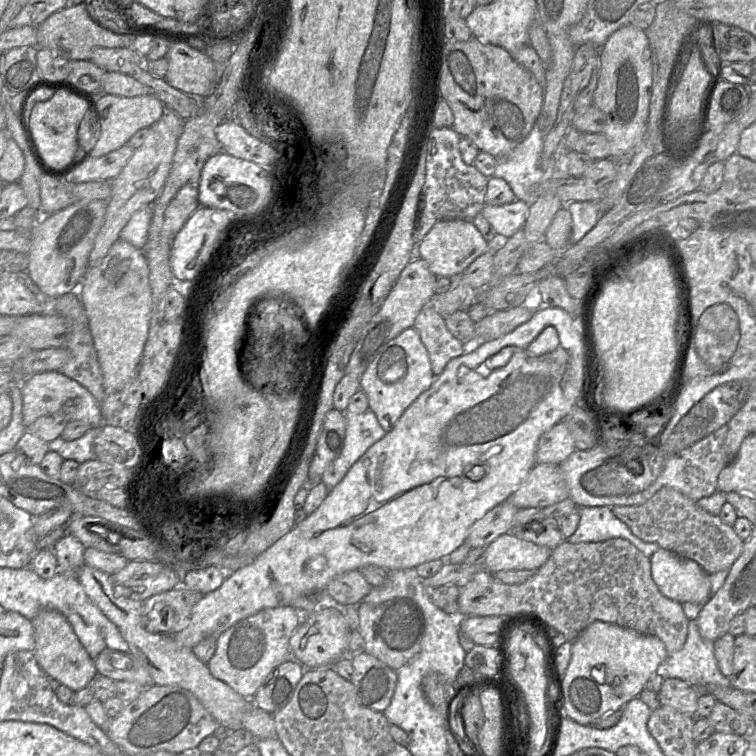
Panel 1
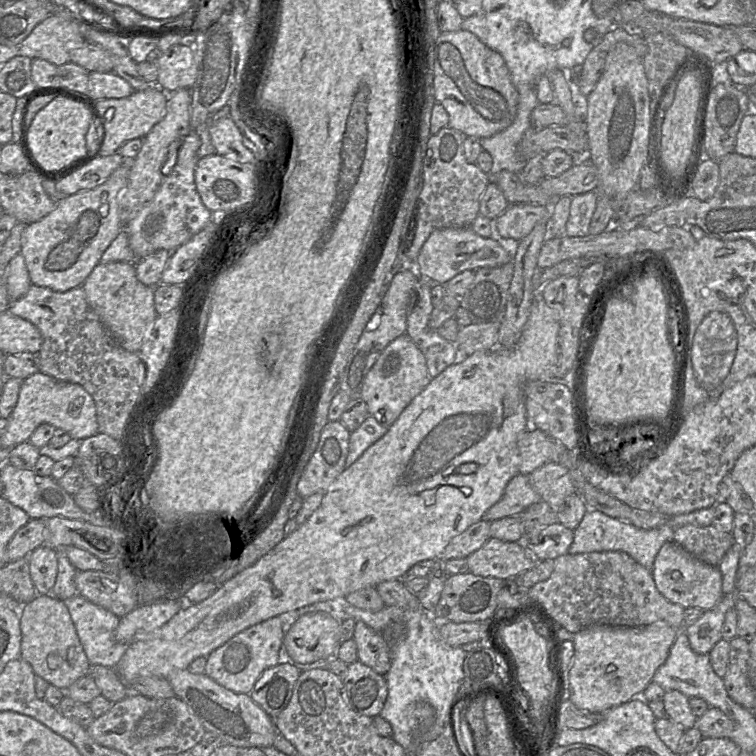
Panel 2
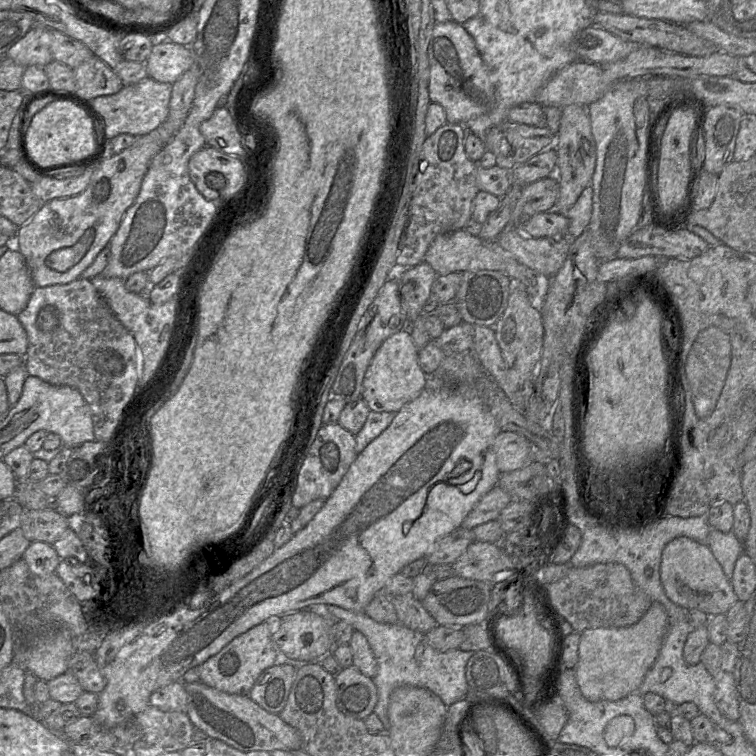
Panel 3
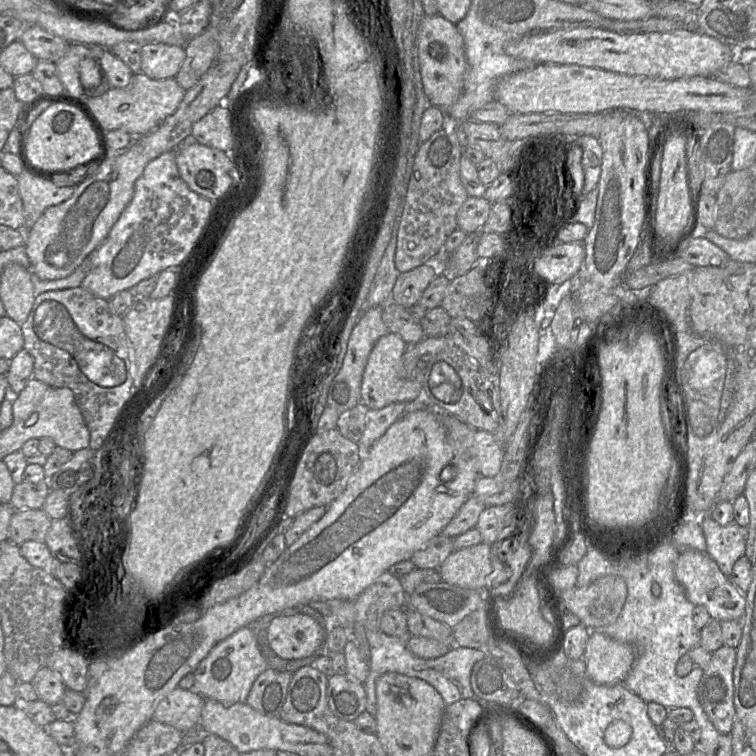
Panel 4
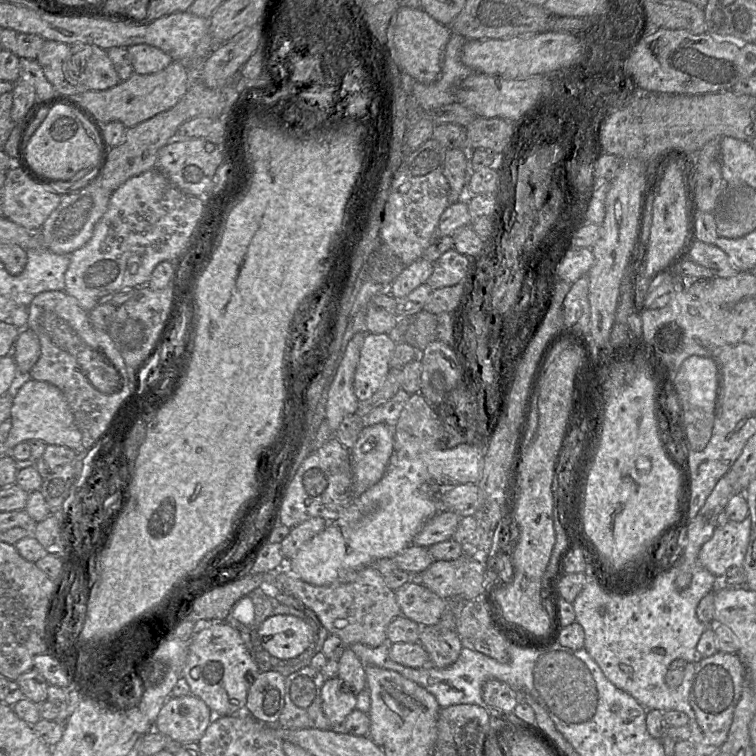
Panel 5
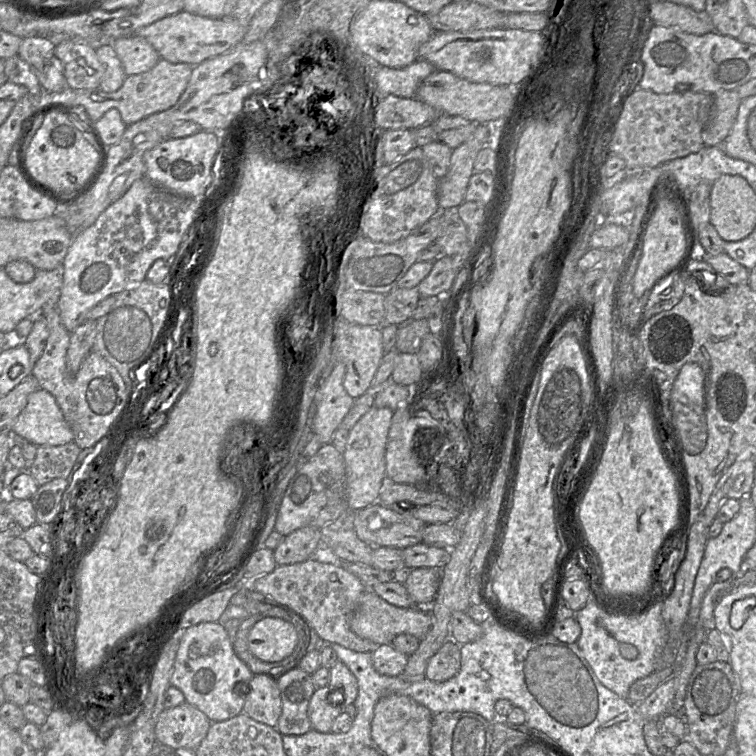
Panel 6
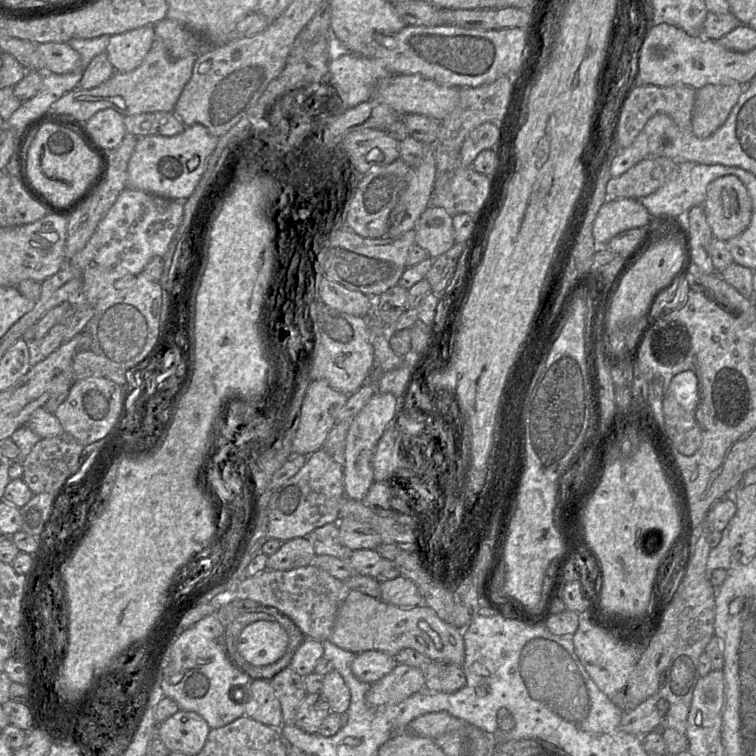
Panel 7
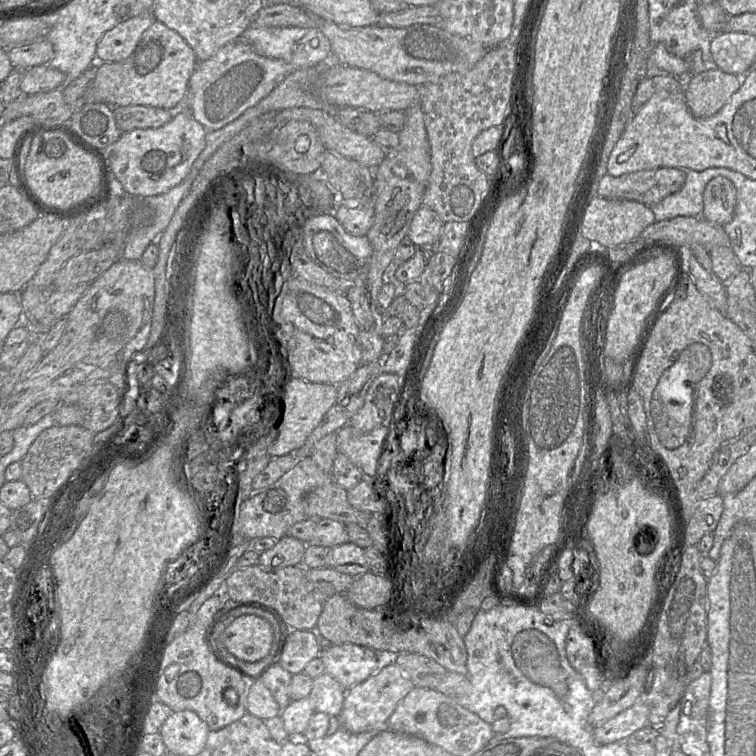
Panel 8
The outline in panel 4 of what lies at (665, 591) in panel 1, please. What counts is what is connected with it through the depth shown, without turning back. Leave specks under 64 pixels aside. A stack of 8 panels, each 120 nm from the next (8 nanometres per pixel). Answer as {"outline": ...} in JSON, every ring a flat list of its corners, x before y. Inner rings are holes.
{"outline":[[686,550,681,553,676,561,675,577,690,602,695,606,706,607,712,619,722,622,743,618,746,595,731,582,729,577,722,573,717,563,706,552]]}

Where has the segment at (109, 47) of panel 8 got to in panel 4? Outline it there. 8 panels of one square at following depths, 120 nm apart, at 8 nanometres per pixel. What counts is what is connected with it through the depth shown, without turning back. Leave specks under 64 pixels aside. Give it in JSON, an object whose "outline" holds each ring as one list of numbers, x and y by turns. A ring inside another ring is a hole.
{"outline":[[151,43,141,48,141,71,154,80,175,78,185,60,184,47]]}

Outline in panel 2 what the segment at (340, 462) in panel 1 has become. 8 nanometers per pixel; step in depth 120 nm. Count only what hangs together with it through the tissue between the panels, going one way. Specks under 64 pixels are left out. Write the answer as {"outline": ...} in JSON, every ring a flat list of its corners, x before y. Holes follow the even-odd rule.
{"outline":[[369,415,356,430,350,433,345,467,351,466,366,449,383,437,388,429,389,427,383,426,375,417]]}

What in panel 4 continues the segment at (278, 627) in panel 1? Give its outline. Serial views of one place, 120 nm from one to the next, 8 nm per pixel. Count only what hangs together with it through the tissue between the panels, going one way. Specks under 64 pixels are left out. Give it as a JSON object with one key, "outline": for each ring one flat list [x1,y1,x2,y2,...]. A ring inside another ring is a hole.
{"outline":[[243,626,229,637,218,642,194,670,194,691,223,705,246,703,256,678,268,668,254,633]]}

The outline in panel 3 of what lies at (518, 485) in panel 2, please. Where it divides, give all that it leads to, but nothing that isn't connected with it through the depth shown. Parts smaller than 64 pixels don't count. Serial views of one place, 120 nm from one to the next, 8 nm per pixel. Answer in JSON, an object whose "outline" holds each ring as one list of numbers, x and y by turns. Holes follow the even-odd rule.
{"outline":[[496,485,474,506,461,523,461,527,472,530,481,524,496,520,501,511,512,501,512,497]]}

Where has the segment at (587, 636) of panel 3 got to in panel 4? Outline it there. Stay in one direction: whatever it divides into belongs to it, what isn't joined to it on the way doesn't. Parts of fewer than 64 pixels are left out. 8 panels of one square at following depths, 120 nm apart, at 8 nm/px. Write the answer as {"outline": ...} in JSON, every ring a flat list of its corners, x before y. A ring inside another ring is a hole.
{"outline":[[590,631,583,659,592,681,601,685,623,683,635,660,631,645,601,632]]}

